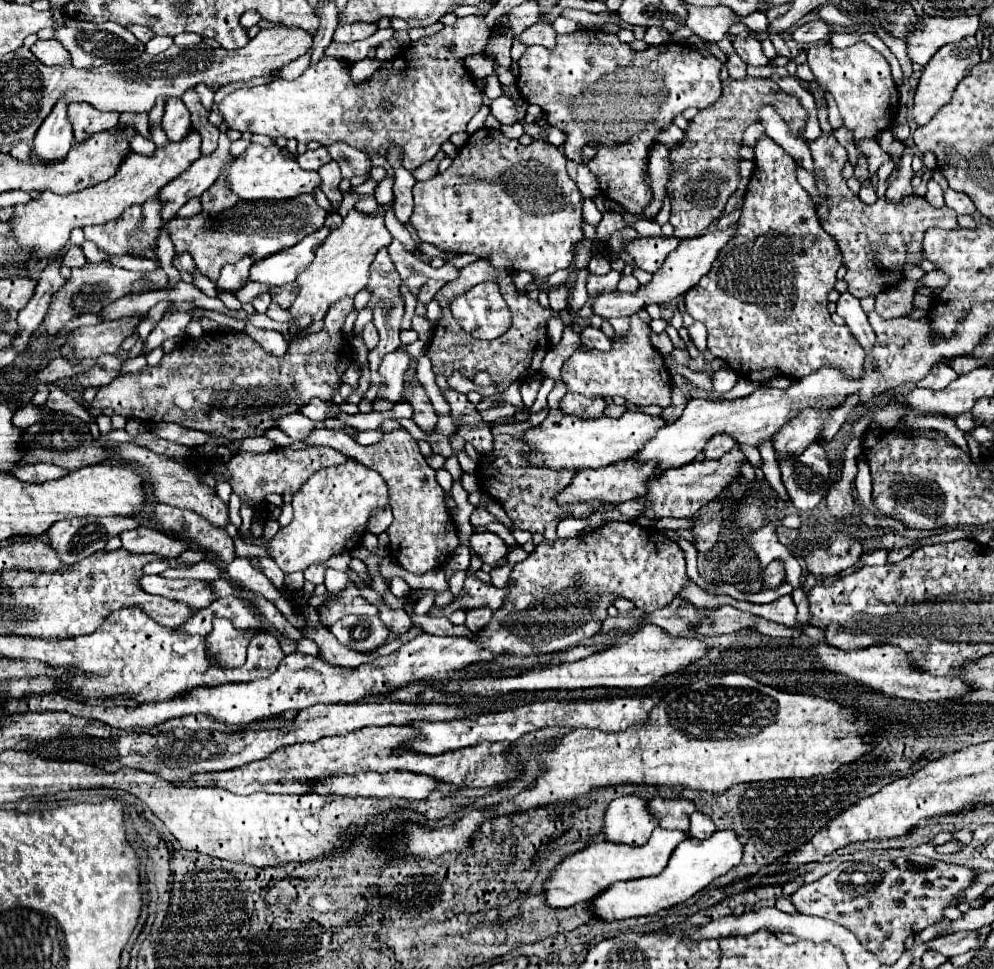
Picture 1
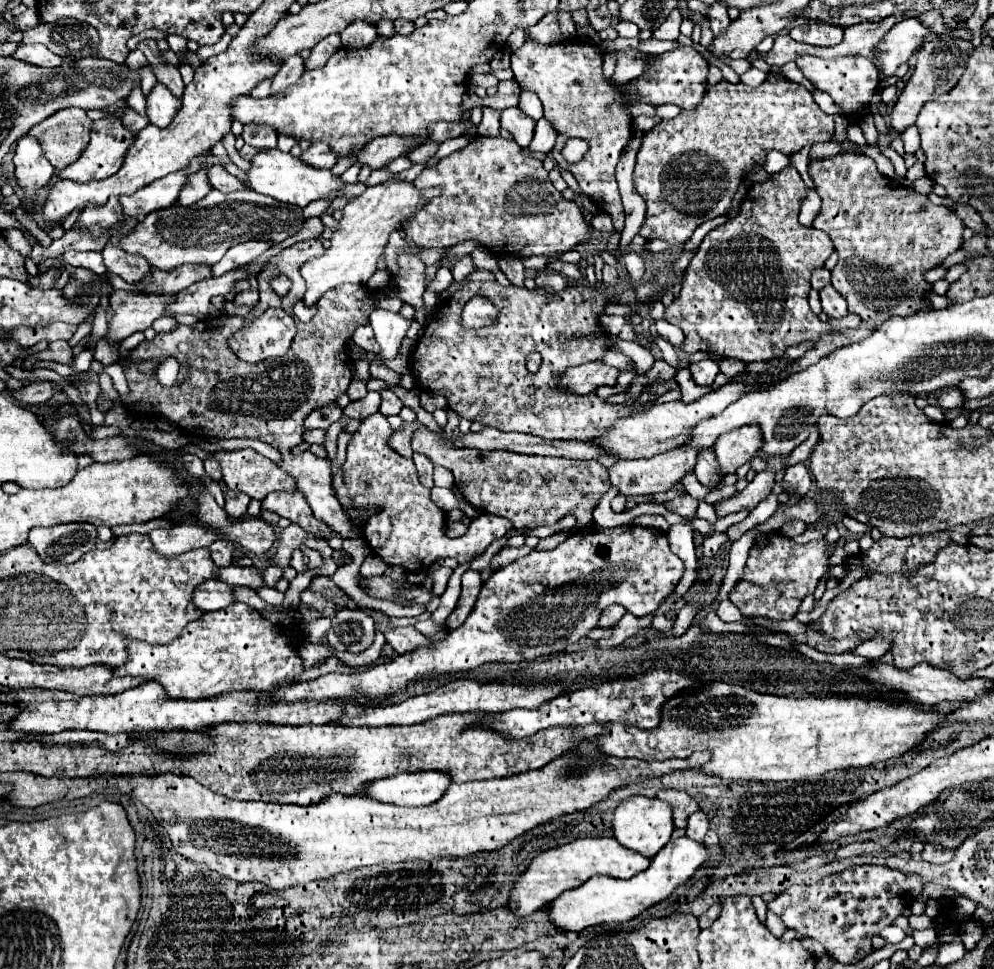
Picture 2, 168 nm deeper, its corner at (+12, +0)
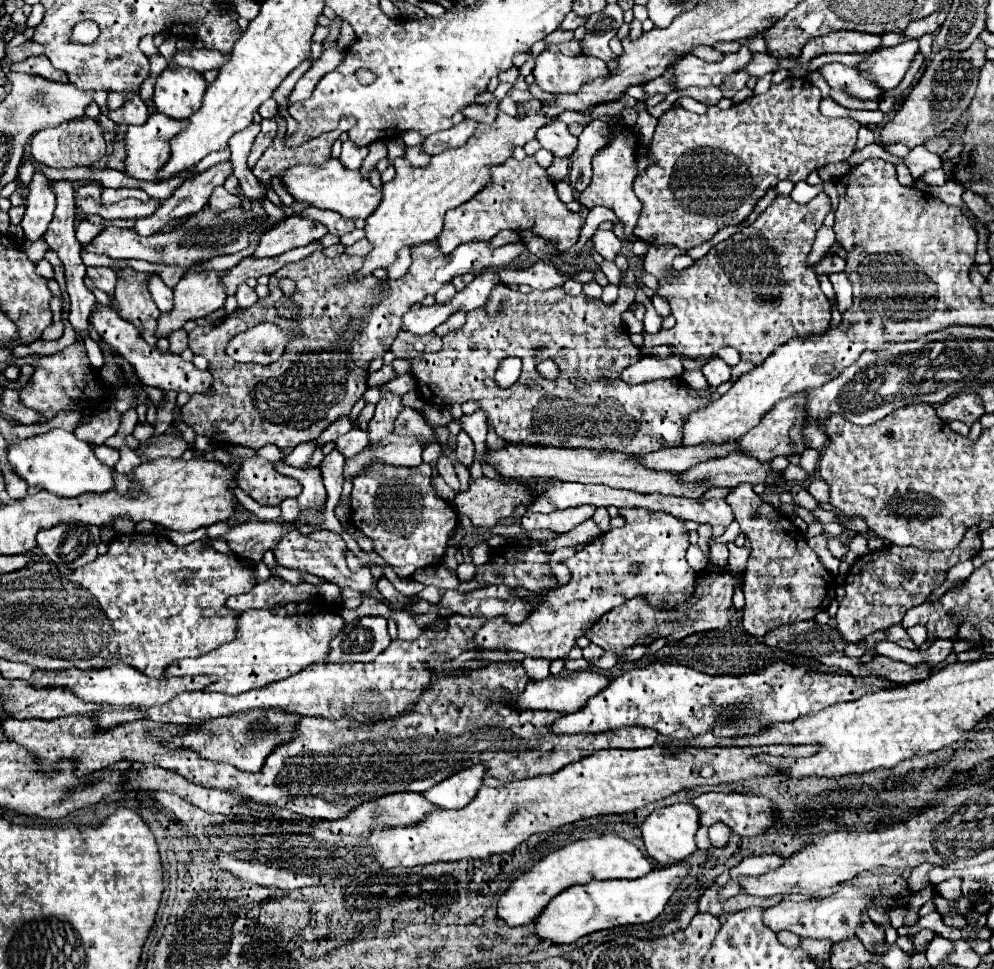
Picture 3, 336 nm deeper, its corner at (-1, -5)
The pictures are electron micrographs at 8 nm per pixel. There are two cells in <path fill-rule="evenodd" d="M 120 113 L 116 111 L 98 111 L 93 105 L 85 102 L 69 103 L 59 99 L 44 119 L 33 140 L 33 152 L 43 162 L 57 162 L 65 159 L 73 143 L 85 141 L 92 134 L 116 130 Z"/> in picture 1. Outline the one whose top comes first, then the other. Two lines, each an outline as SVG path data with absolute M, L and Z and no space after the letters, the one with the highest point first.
M59 99L44 119L33 140L33 152L43 162L65 159L74 143L73 128L67 115L68 102Z
M85 102L68 104L68 119L73 128L74 143L85 141L92 134L116 130L120 113L116 111L98 111Z

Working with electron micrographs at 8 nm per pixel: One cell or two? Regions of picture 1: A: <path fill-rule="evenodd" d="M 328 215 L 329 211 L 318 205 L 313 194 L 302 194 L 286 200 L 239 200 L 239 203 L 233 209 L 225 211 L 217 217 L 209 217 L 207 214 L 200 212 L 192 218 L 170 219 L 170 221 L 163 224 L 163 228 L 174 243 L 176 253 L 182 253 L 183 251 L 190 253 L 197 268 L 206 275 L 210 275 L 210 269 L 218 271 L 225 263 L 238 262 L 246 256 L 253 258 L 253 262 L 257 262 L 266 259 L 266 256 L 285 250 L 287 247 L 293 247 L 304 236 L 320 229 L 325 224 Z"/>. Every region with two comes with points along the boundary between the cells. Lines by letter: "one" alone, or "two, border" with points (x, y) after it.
A: one

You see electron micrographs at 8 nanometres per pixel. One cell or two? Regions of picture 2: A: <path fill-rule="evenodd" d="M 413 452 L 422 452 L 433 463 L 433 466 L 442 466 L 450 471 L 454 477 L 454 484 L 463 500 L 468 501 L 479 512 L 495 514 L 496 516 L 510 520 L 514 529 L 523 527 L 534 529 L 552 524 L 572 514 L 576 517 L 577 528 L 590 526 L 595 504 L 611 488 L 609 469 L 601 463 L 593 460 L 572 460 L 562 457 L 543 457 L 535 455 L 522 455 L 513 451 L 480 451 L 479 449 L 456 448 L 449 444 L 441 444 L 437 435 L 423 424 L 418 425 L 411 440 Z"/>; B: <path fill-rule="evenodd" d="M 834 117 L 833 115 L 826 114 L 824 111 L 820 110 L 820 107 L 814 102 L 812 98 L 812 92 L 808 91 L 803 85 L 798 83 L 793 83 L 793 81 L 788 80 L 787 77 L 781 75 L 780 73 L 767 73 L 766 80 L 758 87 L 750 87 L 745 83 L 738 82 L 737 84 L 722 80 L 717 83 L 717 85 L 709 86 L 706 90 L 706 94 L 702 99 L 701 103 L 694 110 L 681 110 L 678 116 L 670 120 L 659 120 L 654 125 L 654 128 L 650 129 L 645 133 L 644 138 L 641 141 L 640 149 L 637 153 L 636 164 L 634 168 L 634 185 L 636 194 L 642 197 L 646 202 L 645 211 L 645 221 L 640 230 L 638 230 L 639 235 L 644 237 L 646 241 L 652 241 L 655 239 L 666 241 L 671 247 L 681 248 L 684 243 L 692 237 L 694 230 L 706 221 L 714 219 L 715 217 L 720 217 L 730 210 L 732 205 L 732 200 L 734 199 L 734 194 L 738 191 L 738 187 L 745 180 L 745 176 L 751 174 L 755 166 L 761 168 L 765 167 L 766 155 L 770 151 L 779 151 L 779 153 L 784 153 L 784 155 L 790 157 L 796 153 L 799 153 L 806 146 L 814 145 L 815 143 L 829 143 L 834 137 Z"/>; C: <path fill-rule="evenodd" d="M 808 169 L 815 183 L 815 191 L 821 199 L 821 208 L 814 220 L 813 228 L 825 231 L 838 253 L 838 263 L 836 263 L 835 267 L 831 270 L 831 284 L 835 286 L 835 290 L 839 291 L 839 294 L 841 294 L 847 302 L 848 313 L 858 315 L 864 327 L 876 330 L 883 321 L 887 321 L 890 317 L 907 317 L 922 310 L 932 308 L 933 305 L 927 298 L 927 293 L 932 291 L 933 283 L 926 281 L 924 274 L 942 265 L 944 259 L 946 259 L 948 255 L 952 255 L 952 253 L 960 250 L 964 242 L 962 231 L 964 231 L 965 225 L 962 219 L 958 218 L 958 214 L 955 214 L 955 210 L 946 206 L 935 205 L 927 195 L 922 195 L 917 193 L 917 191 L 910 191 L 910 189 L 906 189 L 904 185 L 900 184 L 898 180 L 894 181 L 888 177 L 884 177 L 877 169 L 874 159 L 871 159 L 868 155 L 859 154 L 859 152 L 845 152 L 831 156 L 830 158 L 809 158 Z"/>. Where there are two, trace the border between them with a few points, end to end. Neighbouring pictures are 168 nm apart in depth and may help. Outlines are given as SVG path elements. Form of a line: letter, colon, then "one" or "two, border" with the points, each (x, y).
A: one
B: one
C: one

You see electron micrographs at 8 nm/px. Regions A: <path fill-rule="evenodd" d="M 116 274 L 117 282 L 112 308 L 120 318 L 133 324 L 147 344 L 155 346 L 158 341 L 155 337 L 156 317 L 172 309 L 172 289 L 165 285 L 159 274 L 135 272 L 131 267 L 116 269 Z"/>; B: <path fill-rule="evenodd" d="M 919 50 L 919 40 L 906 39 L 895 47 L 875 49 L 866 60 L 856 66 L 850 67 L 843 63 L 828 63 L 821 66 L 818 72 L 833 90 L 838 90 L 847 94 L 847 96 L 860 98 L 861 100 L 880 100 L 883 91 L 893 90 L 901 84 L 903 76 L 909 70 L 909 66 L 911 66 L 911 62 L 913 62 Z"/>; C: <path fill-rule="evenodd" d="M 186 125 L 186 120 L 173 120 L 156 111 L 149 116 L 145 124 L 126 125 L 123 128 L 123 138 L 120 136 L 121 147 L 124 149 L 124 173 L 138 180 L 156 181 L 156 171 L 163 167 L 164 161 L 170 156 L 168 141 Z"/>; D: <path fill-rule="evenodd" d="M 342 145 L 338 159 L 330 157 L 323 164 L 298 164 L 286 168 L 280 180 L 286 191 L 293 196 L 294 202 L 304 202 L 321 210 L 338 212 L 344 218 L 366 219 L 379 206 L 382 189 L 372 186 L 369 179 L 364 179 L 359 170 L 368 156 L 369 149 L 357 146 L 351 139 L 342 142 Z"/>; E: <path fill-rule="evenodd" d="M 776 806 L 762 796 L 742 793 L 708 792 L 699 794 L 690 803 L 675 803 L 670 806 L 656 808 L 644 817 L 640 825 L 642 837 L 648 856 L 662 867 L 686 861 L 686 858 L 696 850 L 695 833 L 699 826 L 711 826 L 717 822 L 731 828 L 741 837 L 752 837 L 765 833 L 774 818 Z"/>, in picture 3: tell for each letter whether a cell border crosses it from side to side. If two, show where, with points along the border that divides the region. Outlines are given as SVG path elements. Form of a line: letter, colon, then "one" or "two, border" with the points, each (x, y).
A: two, border (148, 274), (144, 278), (146, 288), (160, 312)
B: two, border (855, 66), (869, 74), (883, 90)
C: one
D: two, border (338, 158), (345, 167), (358, 170)
E: two, border (689, 803), (696, 809), (700, 825)

